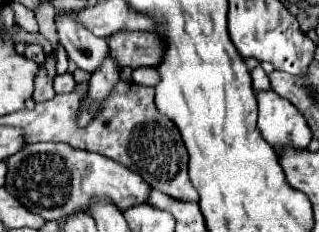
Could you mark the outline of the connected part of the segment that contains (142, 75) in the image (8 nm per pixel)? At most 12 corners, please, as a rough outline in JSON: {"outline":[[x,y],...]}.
{"outline":[[135,68],[133,82],[153,86],[157,74],[153,68]]}

